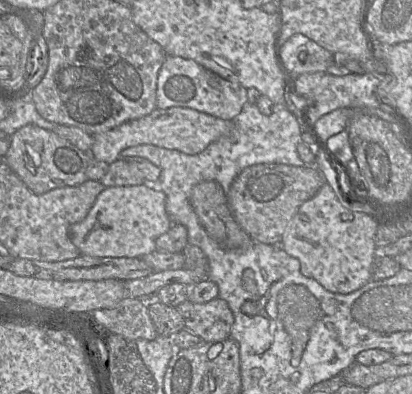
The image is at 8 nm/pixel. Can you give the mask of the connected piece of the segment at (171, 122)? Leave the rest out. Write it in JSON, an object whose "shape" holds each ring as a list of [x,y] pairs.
{"shape":[[[156,108],[142,118],[131,120],[111,130],[94,134],[94,142],[89,154],[91,159],[112,164],[119,158],[121,151],[124,149],[142,144],[151,144],[195,155],[205,150],[212,142],[233,133],[233,129],[233,121],[223,120],[191,108]]]}

